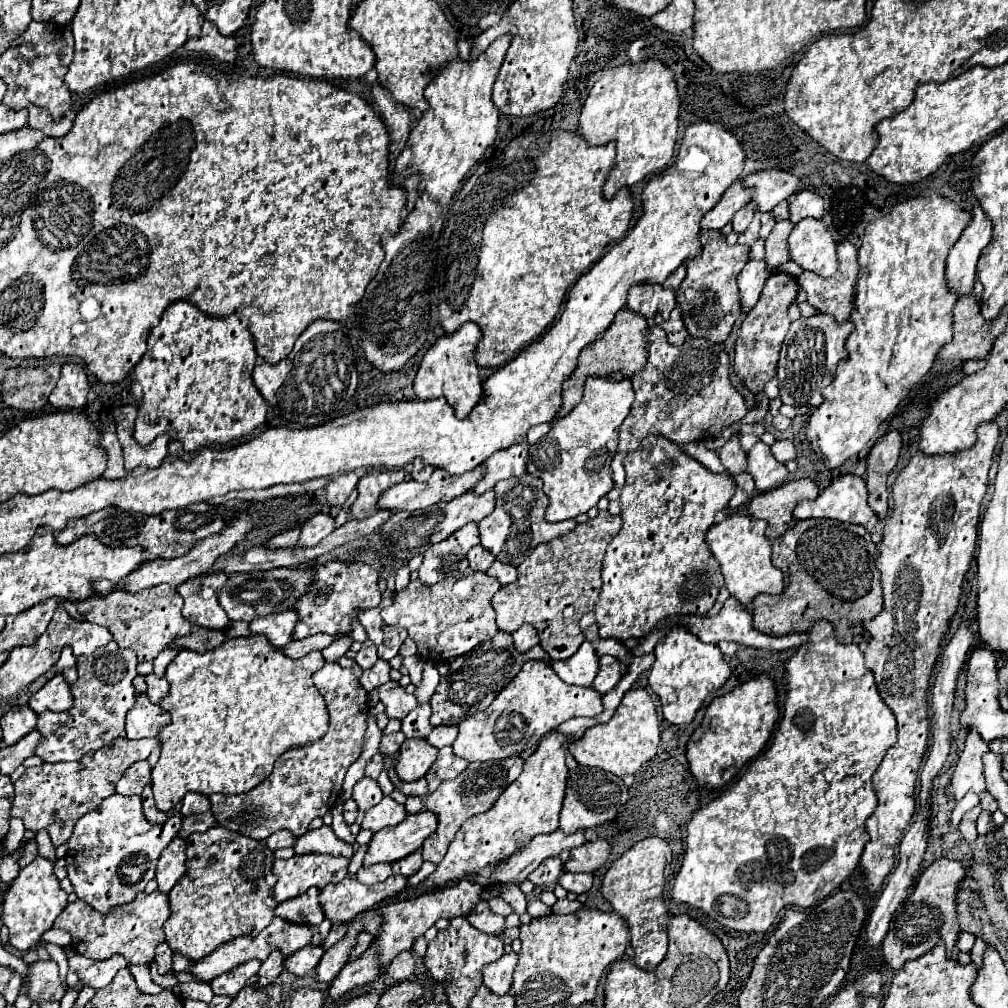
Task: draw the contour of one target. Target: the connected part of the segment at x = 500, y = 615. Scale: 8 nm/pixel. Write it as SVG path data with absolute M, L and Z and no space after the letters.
M599 512L585 524L577 524L577 528L569 534L555 538L549 544L539 544L521 562L521 566L517 566L519 578L495 592L493 610L497 614L497 626L503 632L515 632L521 624L531 624L539 634L541 648L549 654L551 660L571 658L585 640L579 628L579 620L597 604L603 584L603 556L619 528L621 516Z

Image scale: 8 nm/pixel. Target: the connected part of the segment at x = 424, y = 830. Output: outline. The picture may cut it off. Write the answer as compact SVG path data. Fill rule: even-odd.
M423 810L417 814L407 814L405 820L393 828L383 828L373 834L369 842L369 850L365 854L365 866L377 862L395 862L405 858L407 854L421 848L421 844L435 832L437 814Z

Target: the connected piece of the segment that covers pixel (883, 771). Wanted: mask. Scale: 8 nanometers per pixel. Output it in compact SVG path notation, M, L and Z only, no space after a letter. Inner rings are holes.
M985 422L977 426L977 442L973 448L965 452L957 452L957 456L929 456L925 452L917 452L909 464L899 472L893 482L893 512L885 522L883 542L879 544L879 560L877 568L881 570L881 588L883 588L883 610L869 622L865 622L865 630L871 634L869 648L865 650L865 664L875 674L875 682L881 698L893 710L897 718L897 744L889 748L881 766L873 774L873 788L877 794L877 808L867 818L867 832L871 840L865 844L861 856L861 872L865 874L865 884L871 892L881 890L885 876L891 872L895 864L895 846L899 844L905 828L909 826L915 812L915 780L919 774L919 764L923 760L927 738L929 738L929 706L927 706L927 690L933 664L939 656L941 636L947 630L947 620L953 616L959 596L963 576L973 560L975 542L977 542L977 522L981 500L987 490L987 474L993 464L993 450L999 440L999 426L995 422Z

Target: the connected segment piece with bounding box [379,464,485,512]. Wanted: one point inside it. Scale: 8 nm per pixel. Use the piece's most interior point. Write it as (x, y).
(409, 495)

